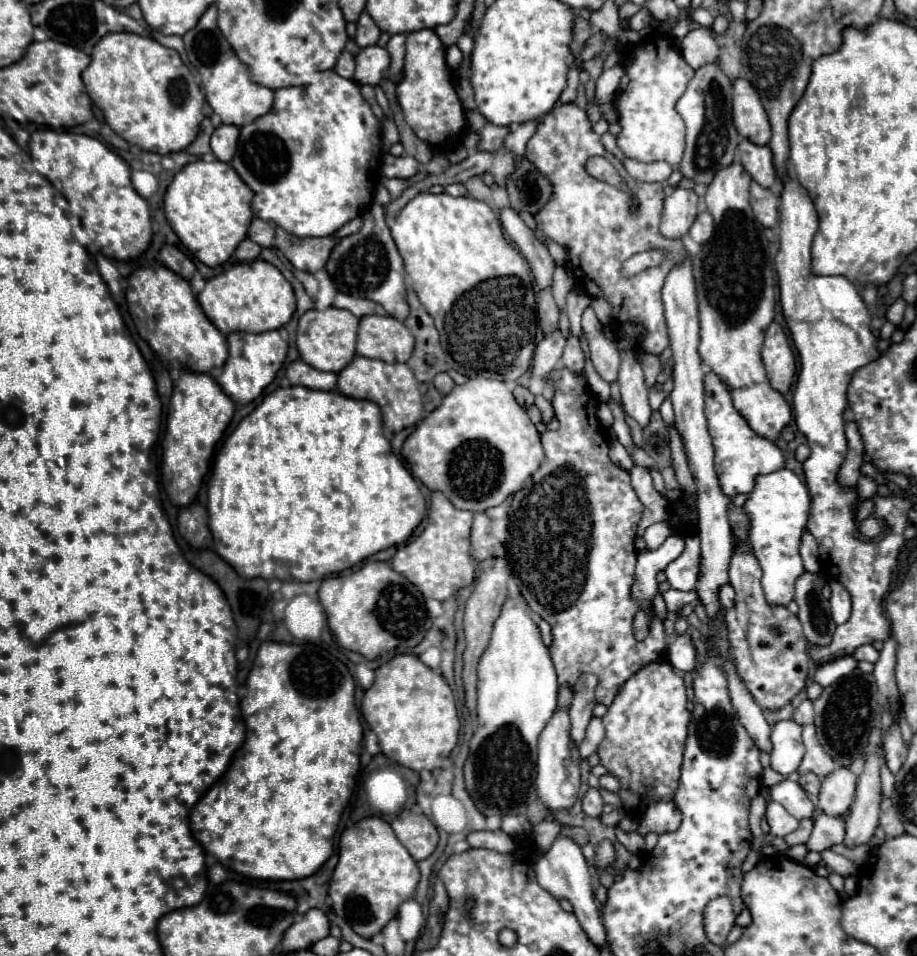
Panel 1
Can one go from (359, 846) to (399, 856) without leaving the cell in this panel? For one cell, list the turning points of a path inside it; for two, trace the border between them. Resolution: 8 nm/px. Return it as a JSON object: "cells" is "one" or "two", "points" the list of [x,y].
{"cells":"one","points":[[399,851]]}

